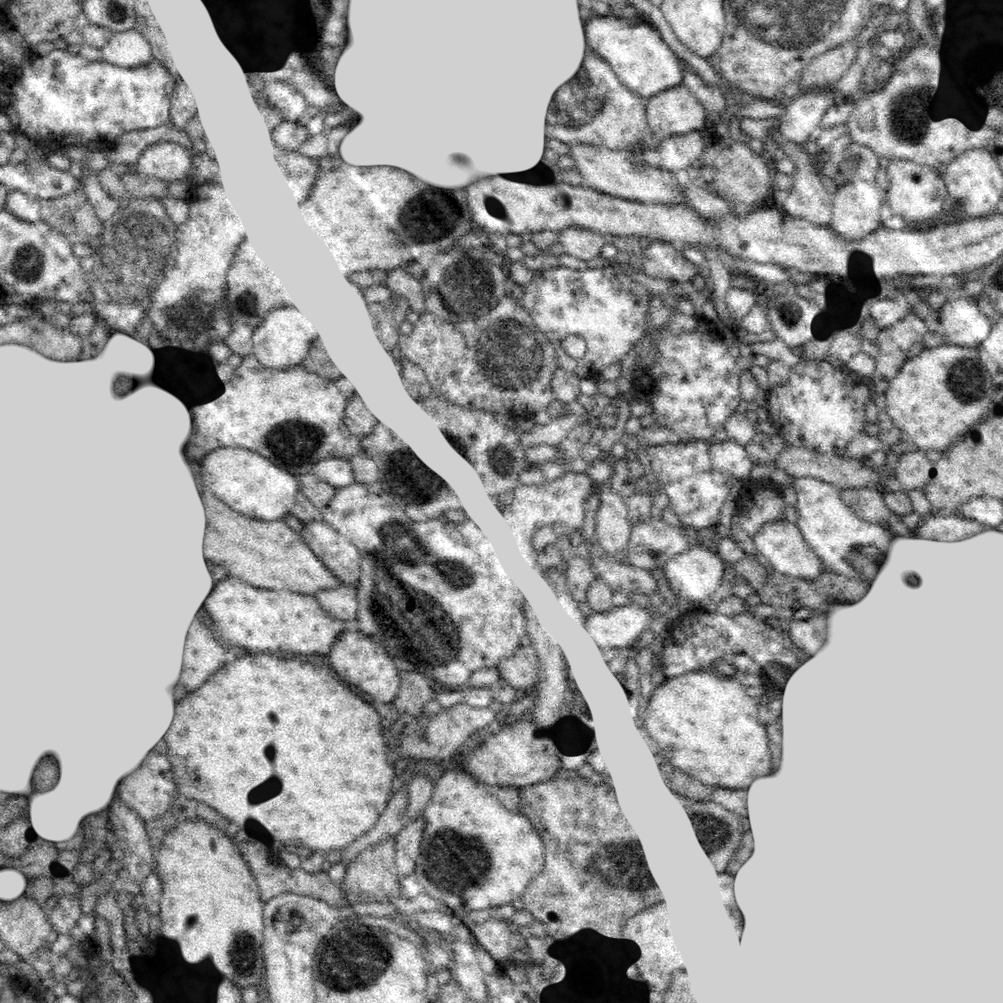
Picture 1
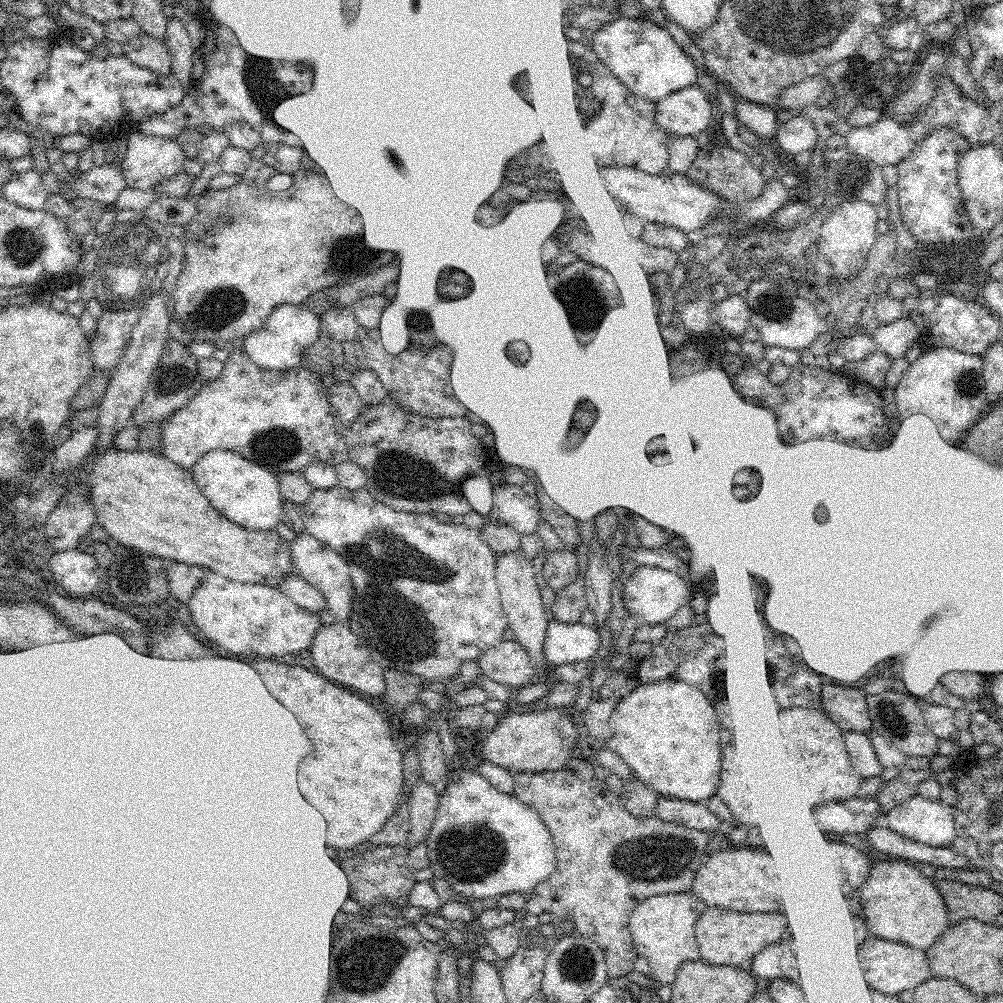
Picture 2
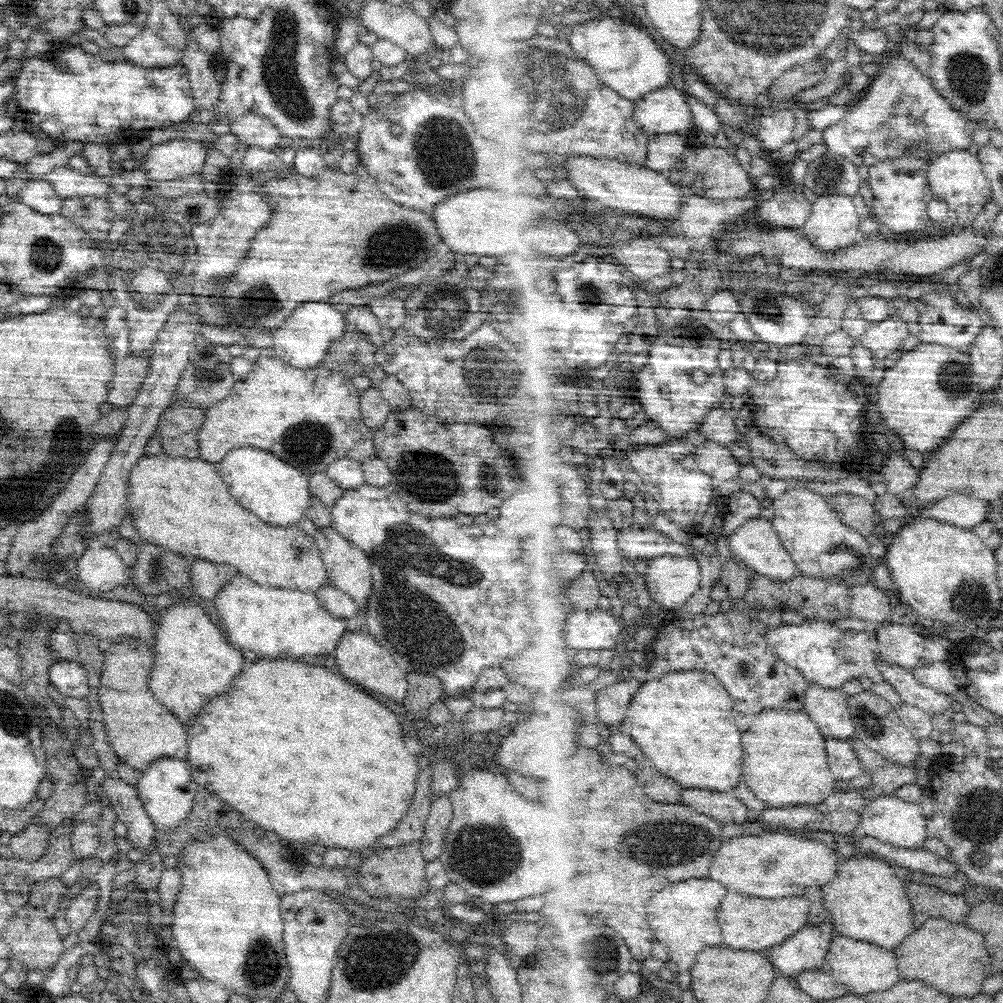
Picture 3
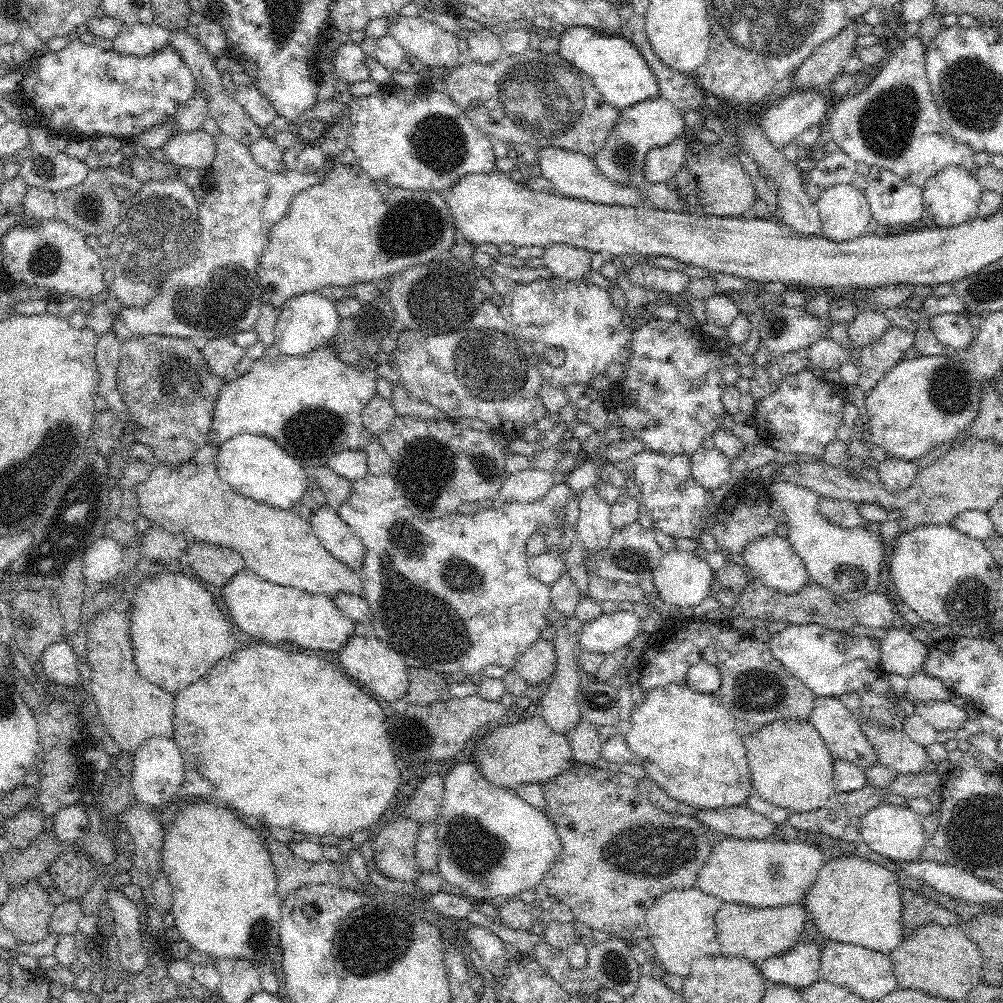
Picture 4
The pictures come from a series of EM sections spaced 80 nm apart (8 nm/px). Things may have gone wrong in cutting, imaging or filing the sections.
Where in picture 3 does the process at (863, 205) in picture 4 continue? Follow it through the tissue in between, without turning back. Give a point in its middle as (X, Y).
(834, 222)

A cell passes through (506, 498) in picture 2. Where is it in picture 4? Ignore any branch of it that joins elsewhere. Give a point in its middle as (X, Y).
(490, 610)

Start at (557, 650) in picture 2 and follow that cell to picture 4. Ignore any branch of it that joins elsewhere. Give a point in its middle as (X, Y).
(605, 635)

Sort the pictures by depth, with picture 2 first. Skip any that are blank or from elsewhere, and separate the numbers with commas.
2, 3, 1, 4

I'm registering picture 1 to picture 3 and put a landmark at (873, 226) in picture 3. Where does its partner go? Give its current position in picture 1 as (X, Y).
(892, 224)

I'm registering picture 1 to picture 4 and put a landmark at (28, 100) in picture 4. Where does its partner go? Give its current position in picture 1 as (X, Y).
(13, 109)

